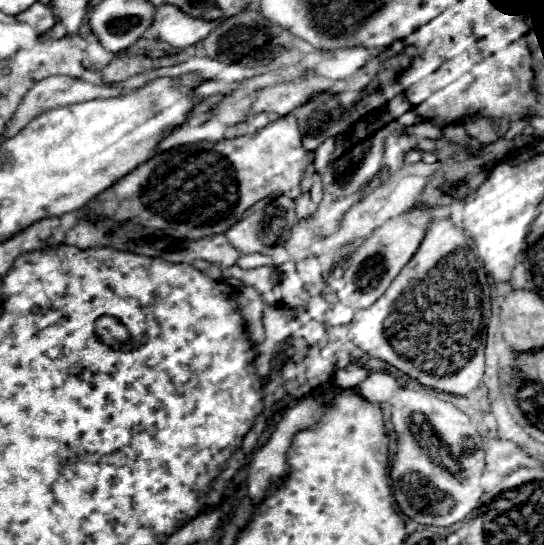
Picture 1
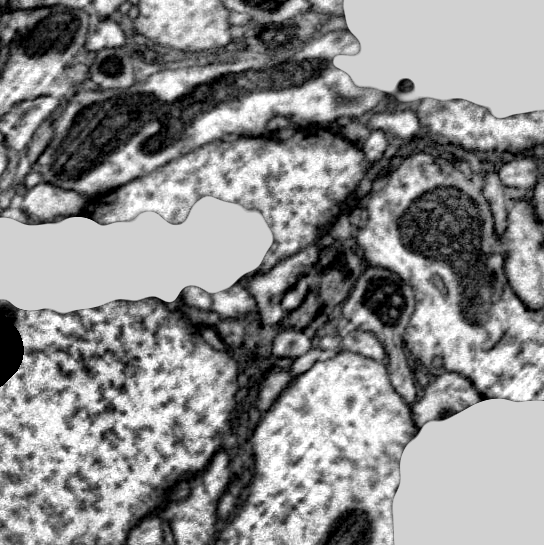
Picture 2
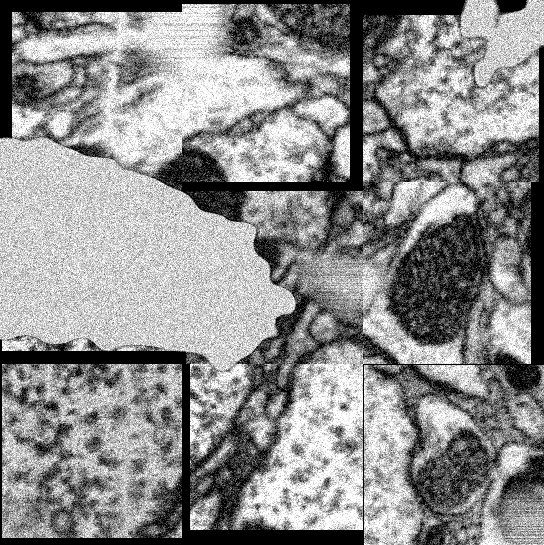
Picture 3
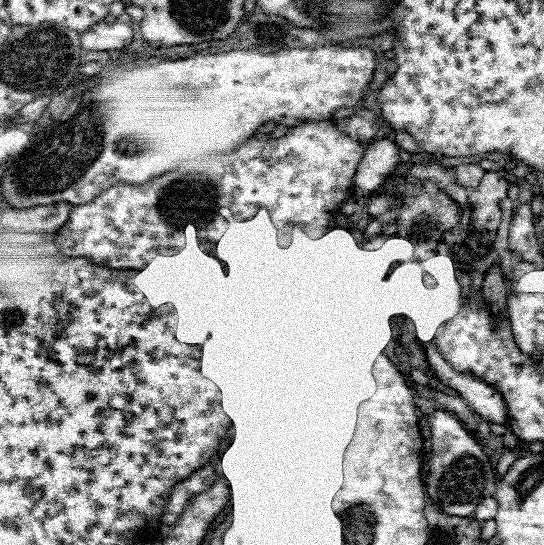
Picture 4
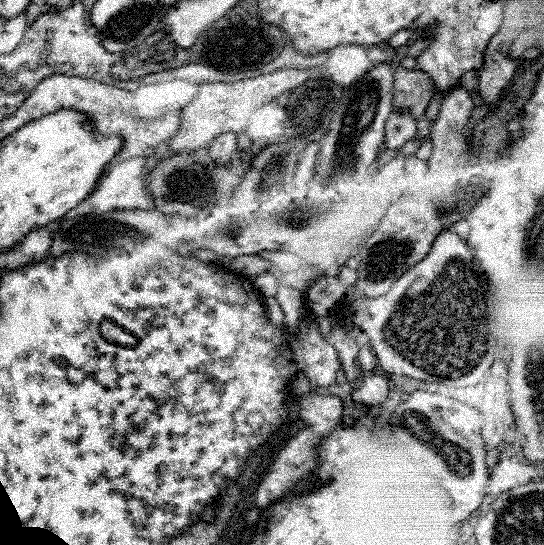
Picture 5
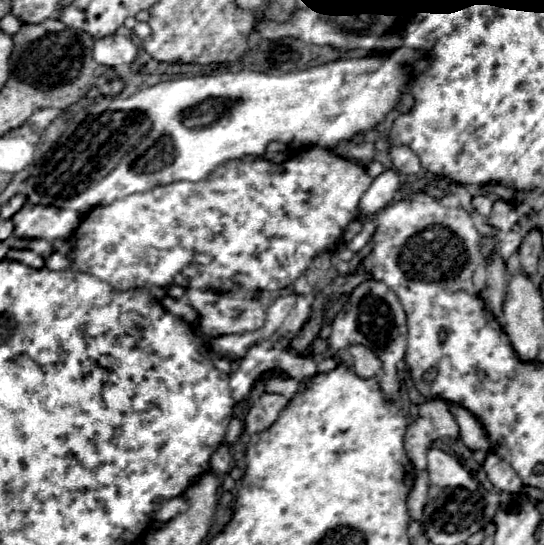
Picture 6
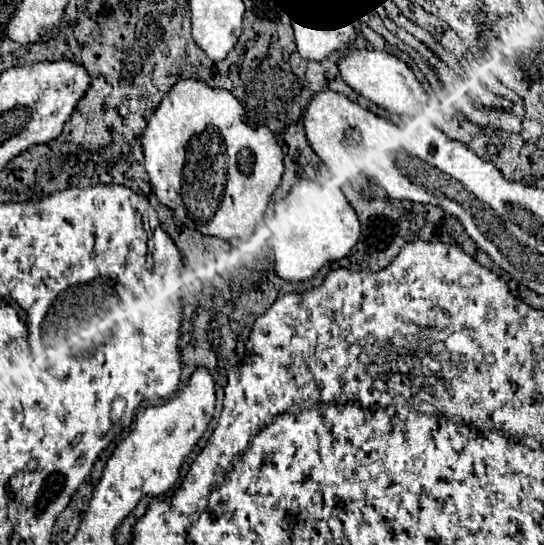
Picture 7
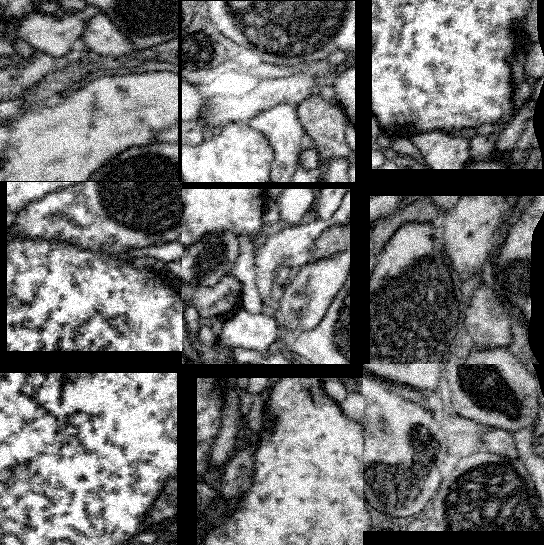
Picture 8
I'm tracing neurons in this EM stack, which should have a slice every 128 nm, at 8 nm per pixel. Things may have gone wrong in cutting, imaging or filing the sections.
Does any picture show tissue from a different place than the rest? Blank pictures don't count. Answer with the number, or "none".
7

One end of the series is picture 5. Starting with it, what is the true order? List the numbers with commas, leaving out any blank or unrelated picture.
5, 1, 8, 3, 4, 6, 2

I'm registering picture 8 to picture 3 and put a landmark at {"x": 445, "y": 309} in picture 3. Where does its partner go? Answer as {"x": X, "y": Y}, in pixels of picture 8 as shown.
{"x": 421, "y": 336}

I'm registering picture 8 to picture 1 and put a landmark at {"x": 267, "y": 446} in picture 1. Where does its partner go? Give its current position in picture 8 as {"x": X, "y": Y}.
{"x": 239, "y": 469}

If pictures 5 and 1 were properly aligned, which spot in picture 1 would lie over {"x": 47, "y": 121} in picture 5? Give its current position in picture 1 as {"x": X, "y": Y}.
{"x": 54, "y": 119}

